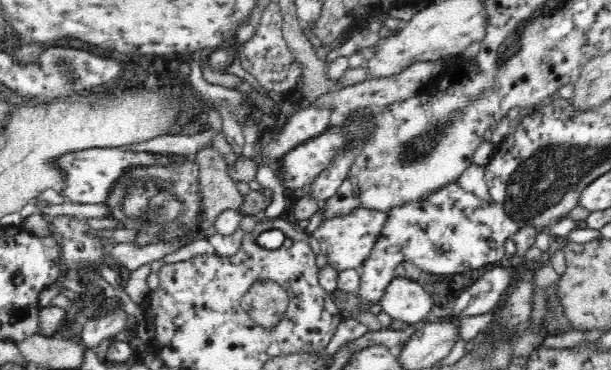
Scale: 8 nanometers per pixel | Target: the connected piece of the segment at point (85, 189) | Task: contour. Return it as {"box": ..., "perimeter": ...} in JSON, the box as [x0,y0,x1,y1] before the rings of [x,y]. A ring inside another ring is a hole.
{"box":[56,148,195,204],"perimeter":[[[90,148],[90,150],[64,154],[56,161],[67,173],[67,182],[60,187],[61,193],[67,200],[79,204],[104,204],[119,181],[127,174],[126,172],[134,170],[134,168],[150,168],[150,166],[166,168],[166,166],[182,164],[184,160],[195,162],[195,157],[182,154],[166,155],[148,151],[123,150],[121,148]]]}

